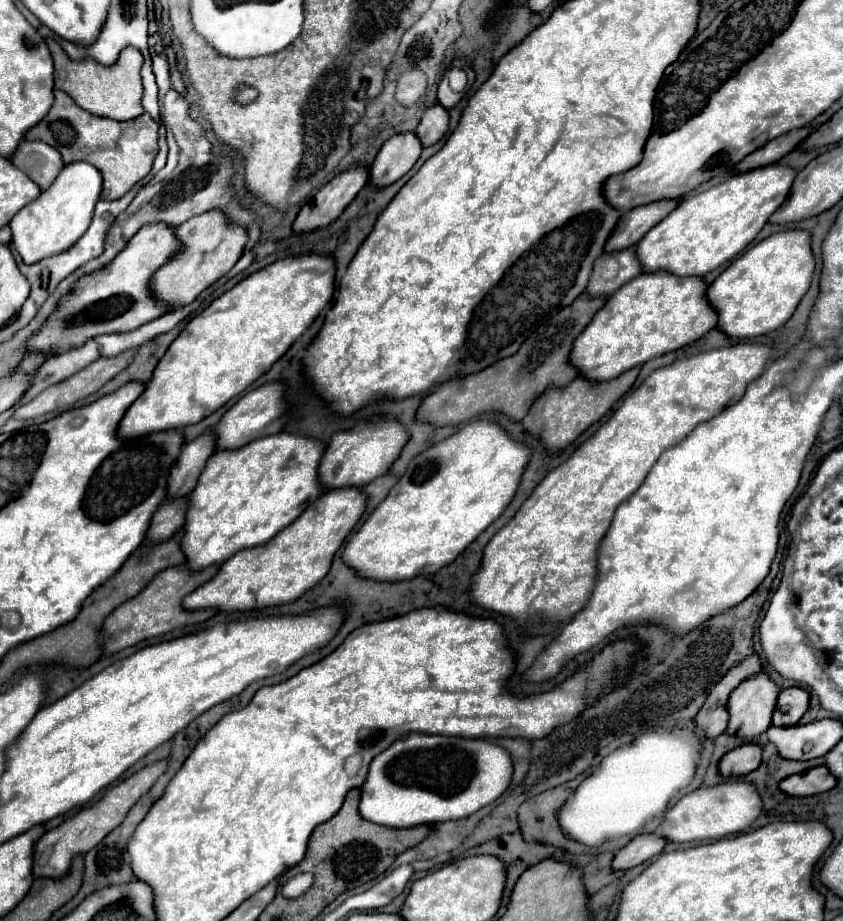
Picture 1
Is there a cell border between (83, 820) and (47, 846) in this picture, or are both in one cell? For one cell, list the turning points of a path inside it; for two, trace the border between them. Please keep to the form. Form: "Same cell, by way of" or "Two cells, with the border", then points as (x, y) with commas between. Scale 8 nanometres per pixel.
Same cell, by way of (47, 844)

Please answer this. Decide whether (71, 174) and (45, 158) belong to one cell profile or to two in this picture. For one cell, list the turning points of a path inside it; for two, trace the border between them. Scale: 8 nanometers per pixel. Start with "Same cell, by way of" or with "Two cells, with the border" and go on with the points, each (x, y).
Two cells, with the border (41, 191), (46, 191), (46, 189), (49, 189), (54, 184), (56, 177), (58, 177), (60, 171), (62, 171), (65, 165)

